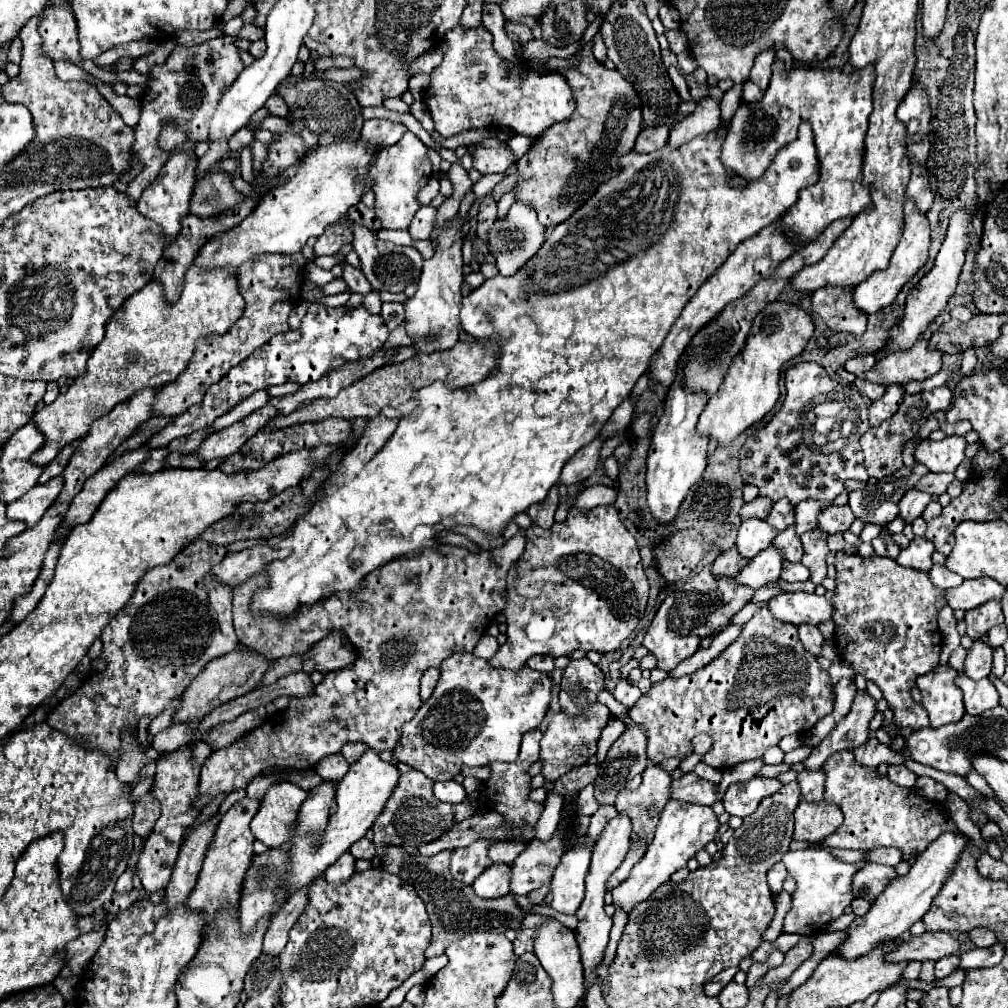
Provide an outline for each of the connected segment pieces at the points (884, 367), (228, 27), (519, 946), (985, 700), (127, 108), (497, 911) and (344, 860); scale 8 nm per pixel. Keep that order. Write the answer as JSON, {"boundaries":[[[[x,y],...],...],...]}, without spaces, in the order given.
{"boundaries":[[[[917,340],[911,350],[887,354],[869,372],[867,380],[875,384],[907,384],[911,380],[927,380],[941,370],[941,352],[929,350],[925,340]]],[[[240,16],[233,18],[228,22],[219,22],[219,26],[221,26],[223,32],[225,32],[225,36],[237,36],[243,25],[244,22]]],[[[519,930],[517,938],[513,940],[513,952],[517,956],[525,952],[533,952],[533,930]]],[[[959,674],[955,684],[961,688],[965,700],[965,712],[971,716],[977,716],[983,710],[995,708],[999,704],[999,694],[989,678],[971,680],[965,674]]],[[[95,84],[97,90],[101,90],[101,94],[107,98],[107,102],[121,114],[123,122],[127,122],[127,126],[135,128],[139,122],[139,100],[137,98],[129,98],[129,96],[117,96],[109,86],[105,84]]],[[[389,846],[383,858],[383,870],[403,878],[405,882],[411,882],[427,906],[427,914],[433,926],[433,938],[425,950],[425,956],[443,954],[451,942],[461,940],[465,934],[471,932],[505,932],[507,928],[519,930],[519,924],[525,916],[525,912],[515,904],[513,894],[495,900],[483,900],[473,894],[471,886],[457,882],[449,870],[451,852],[453,850],[443,850],[433,858],[425,858],[417,852],[415,846],[403,846],[403,848]]],[[[347,852],[325,870],[325,878],[331,884],[343,884],[343,882],[347,882],[347,878],[351,878],[353,872],[355,872],[355,858]]]]}

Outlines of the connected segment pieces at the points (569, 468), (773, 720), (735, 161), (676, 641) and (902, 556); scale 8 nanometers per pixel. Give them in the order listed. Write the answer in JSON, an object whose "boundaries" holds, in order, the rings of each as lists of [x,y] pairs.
{"boundaries":[[[[595,438],[591,444],[587,444],[583,450],[579,450],[563,466],[563,472],[559,476],[559,484],[573,486],[573,484],[579,484],[579,482],[587,480],[595,472],[595,468],[597,468],[601,446],[603,446],[603,440],[601,438]]],[[[761,608],[743,628],[739,638],[725,648],[713,662],[701,670],[683,676],[679,680],[665,678],[659,684],[653,684],[649,694],[641,696],[637,704],[629,710],[633,722],[645,728],[647,734],[647,756],[653,764],[659,764],[665,758],[685,758],[691,754],[691,738],[695,734],[707,732],[713,738],[711,750],[701,758],[701,762],[721,770],[733,768],[739,762],[753,758],[763,758],[763,752],[769,746],[779,744],[787,734],[811,730],[823,716],[833,712],[829,674],[819,668],[819,662],[809,654],[797,636],[797,626],[779,622],[771,616],[767,608]]],[[[783,60],[773,62],[773,76],[769,88],[761,102],[739,106],[731,128],[727,132],[721,160],[727,168],[735,170],[743,178],[759,178],[763,170],[775,158],[775,152],[783,148],[789,138],[797,136],[797,126],[805,120],[811,122],[815,134],[815,146],[821,162],[821,176],[813,190],[799,202],[805,206],[795,206],[795,222],[785,222],[783,228],[791,238],[801,236],[807,244],[815,240],[833,220],[845,216],[857,216],[863,208],[871,204],[869,186],[863,186],[863,150],[867,118],[873,104],[873,82],[875,66],[869,64],[859,70],[851,68],[809,68],[793,66],[787,68]]],[[[703,566],[703,570],[687,580],[679,592],[673,592],[663,600],[643,638],[643,646],[657,658],[657,668],[669,672],[679,662],[695,654],[701,638],[725,628],[729,620],[751,600],[751,596],[753,590],[739,586],[733,578],[717,580],[711,574],[711,566]]],[[[915,538],[915,540],[911,540],[911,544],[905,550],[899,552],[897,564],[905,566],[905,568],[929,572],[929,568],[933,566],[933,562],[931,562],[933,552],[935,552],[935,546],[931,546],[931,542],[927,542],[925,538]]]]}

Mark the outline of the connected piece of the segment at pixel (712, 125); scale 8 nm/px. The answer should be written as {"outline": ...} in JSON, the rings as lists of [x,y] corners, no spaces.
{"outline":[[[703,98],[697,102],[695,110],[681,118],[669,132],[669,146],[681,146],[683,142],[689,142],[695,136],[707,134],[711,130],[717,130],[721,122],[719,114],[719,102],[715,98]]]}

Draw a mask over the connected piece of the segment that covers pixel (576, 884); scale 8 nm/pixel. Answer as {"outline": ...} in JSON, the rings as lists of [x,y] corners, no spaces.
{"outline":[[[585,836],[585,844],[567,850],[559,866],[555,868],[551,880],[551,892],[553,892],[551,906],[557,912],[575,914],[577,908],[581,906],[585,896],[585,876],[589,870],[593,844],[595,842],[589,836]]]}

